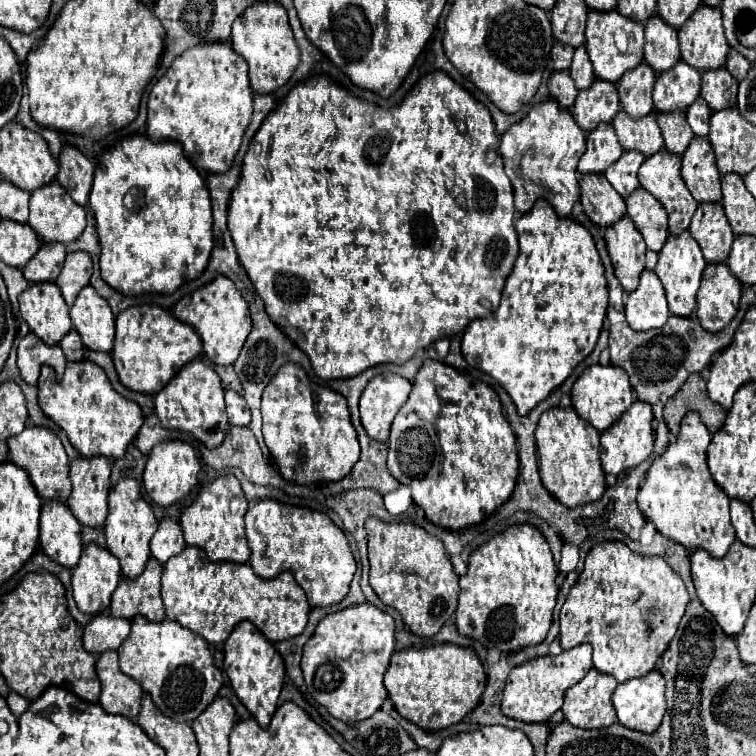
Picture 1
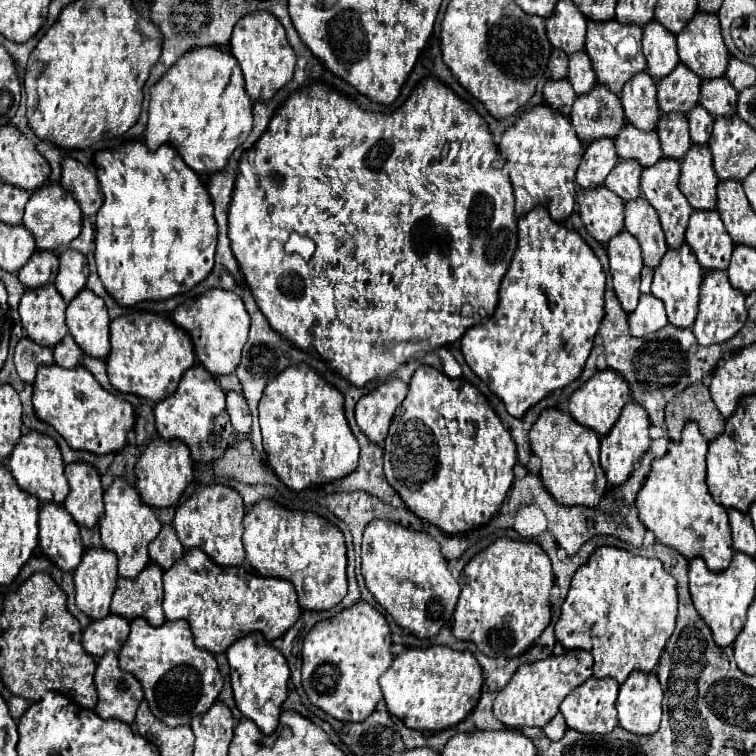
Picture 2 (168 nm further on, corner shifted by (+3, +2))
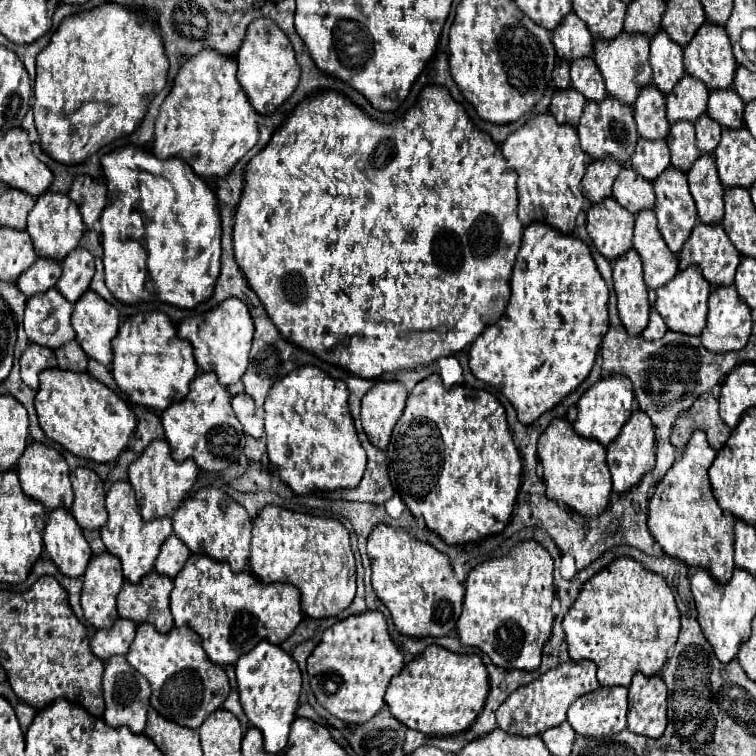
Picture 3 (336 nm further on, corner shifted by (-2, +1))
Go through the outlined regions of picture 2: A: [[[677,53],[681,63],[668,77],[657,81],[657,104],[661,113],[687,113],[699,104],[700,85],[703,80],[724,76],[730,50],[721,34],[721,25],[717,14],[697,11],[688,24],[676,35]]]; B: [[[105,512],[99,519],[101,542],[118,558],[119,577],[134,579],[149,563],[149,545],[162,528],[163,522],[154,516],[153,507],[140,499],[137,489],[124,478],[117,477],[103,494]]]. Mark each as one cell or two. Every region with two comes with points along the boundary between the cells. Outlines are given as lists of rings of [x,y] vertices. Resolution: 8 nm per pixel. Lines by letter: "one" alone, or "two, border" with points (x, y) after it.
A: two, border (681, 63), (692, 70), (703, 79)
B: one

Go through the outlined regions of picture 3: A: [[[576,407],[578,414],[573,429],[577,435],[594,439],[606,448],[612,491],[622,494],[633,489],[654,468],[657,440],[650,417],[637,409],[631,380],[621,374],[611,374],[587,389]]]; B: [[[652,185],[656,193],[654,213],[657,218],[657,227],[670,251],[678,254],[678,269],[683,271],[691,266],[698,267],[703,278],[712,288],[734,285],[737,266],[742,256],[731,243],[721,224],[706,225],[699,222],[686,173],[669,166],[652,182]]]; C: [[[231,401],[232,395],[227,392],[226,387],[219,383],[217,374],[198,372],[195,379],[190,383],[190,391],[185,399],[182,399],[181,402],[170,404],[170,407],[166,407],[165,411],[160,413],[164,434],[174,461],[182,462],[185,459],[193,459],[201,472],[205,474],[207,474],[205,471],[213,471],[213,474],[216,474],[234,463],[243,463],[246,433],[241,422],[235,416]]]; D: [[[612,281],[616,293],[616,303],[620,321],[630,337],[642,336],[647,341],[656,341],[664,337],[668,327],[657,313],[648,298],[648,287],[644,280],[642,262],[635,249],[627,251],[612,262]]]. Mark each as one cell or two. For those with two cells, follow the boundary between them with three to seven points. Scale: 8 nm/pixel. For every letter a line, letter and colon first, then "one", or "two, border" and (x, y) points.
A: two, border (637, 409), (620, 429), (606, 448)
B: two, border (698, 221), (682, 245), (679, 254)
C: one
D: two, border (652, 306), (648, 322), (641, 332), (642, 335)

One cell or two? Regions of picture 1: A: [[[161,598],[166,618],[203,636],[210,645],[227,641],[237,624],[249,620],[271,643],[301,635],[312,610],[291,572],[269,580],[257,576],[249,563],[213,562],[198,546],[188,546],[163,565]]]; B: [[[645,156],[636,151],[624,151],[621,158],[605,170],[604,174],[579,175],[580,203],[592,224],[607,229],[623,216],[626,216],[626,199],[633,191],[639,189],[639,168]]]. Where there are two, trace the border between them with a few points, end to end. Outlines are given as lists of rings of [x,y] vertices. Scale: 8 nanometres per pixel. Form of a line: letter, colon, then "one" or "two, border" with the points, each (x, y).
A: one
B: two, border (604, 174), (610, 185), (625, 199)

